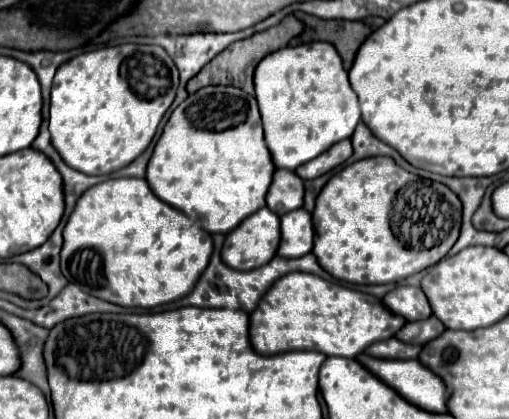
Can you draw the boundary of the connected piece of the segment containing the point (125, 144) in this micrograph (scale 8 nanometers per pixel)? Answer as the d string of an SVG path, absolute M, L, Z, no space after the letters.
M120 44L108 46L94 52L84 52L68 62L64 62L52 84L50 100L50 134L52 144L60 152L66 164L72 164L78 172L88 172L96 176L112 174L132 160L136 160L152 142L156 128L174 102L178 88L176 64L160 46L146 44Z

